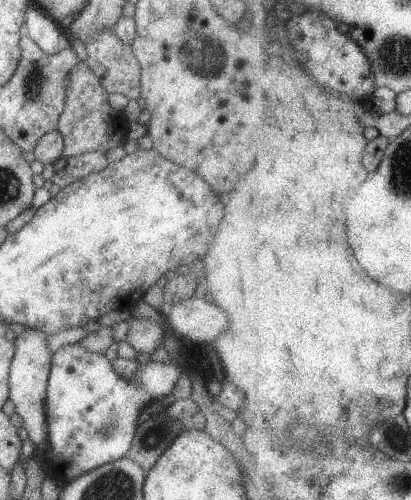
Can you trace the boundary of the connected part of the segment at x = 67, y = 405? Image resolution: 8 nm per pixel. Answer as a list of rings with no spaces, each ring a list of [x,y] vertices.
[[[77,343],[58,348],[51,354],[44,400],[48,438],[46,475],[56,481],[68,483],[72,481],[72,478],[100,464],[113,463],[114,460],[124,457],[130,448],[140,409],[150,404],[152,400],[164,400],[172,392],[180,374],[180,368],[174,366],[170,360],[168,362],[148,361],[146,364],[138,364],[134,380],[124,380],[112,368],[112,364],[104,353],[88,352]]]

